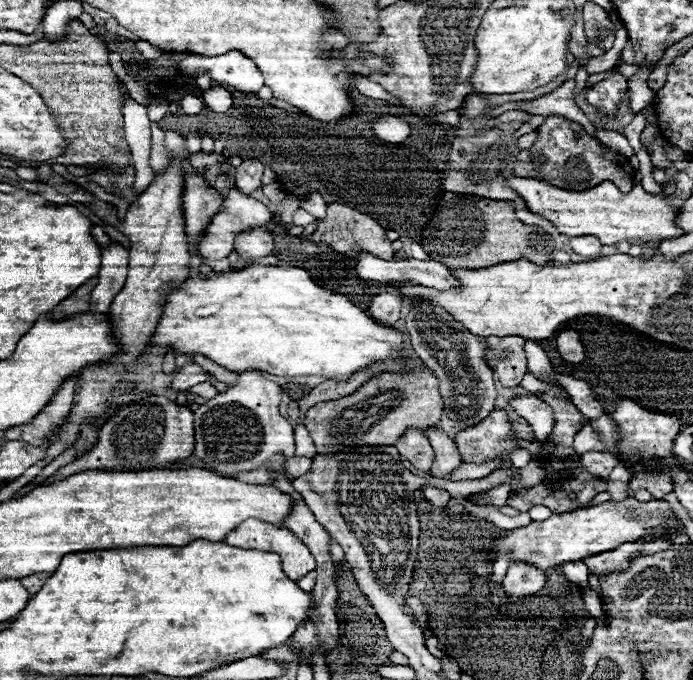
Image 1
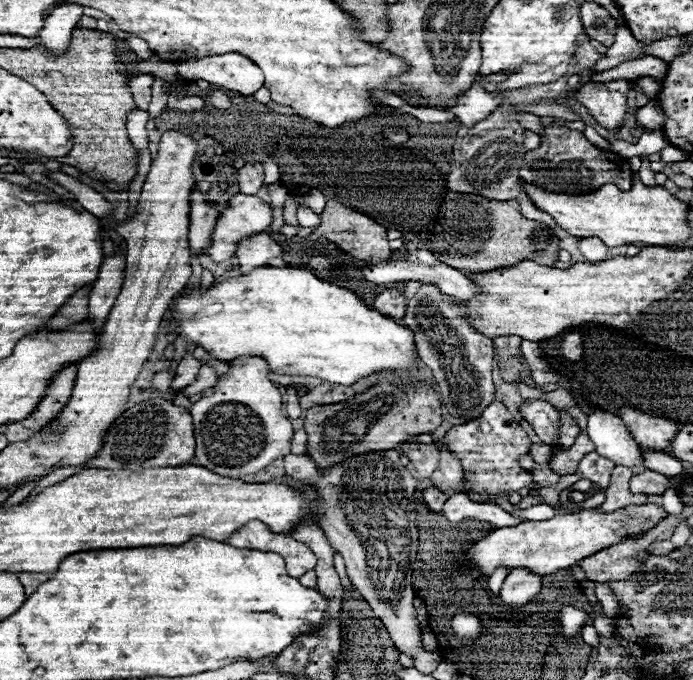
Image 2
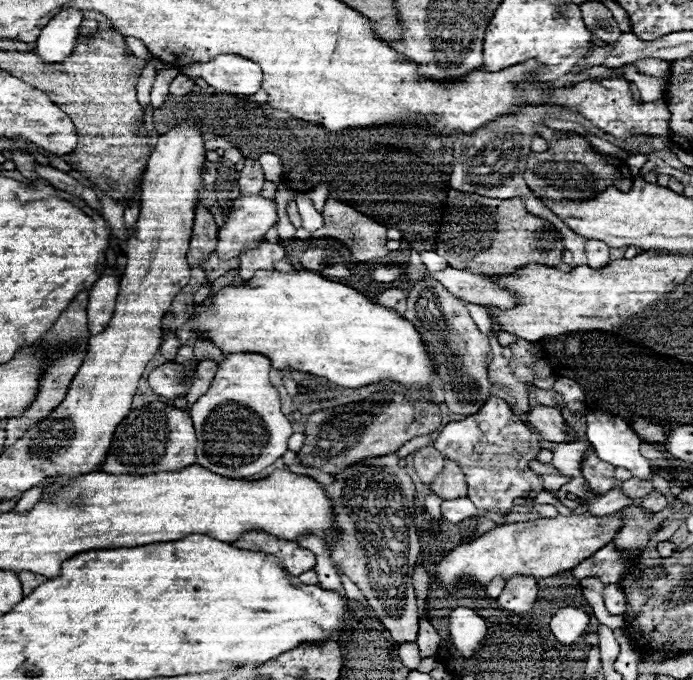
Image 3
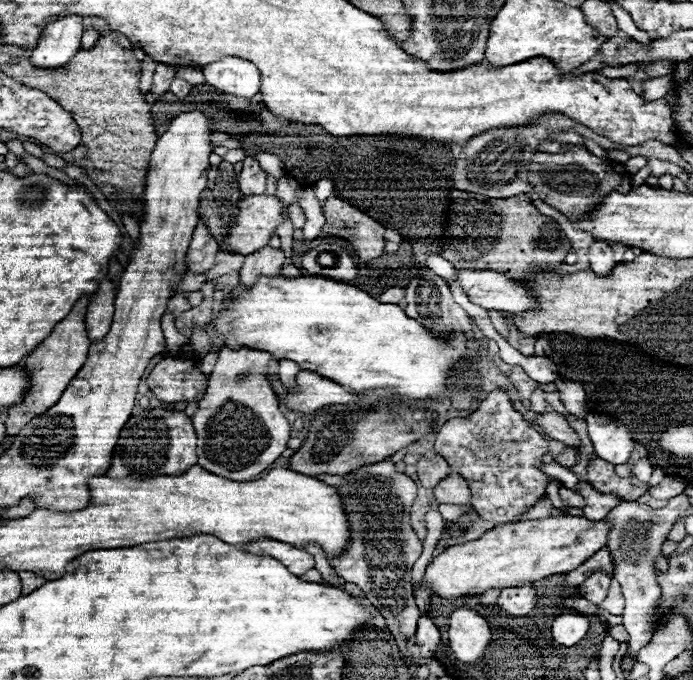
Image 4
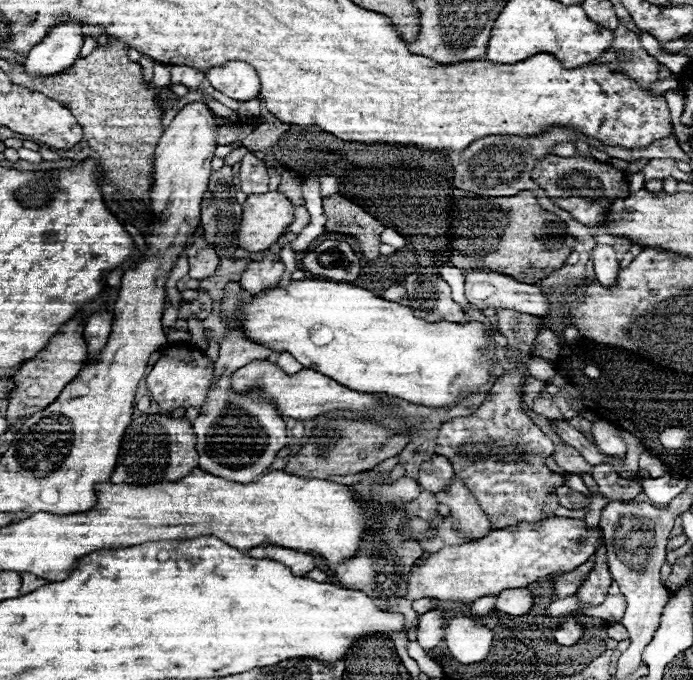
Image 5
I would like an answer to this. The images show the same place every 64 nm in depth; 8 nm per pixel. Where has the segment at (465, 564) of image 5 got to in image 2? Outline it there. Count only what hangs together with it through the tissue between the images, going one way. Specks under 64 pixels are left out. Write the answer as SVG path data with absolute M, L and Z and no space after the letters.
M630 504L618 508L616 512L602 512L600 508L590 508L574 514L556 514L554 518L542 522L528 520L512 528L498 528L480 542L476 542L468 552L464 552L464 556L468 556L468 560L472 560L476 568L480 568L486 576L490 576L498 566L506 566L508 570L530 568L532 572L544 576L568 568L578 560L584 560L612 544L620 544L628 536L644 534L666 516L668 512L660 504Z

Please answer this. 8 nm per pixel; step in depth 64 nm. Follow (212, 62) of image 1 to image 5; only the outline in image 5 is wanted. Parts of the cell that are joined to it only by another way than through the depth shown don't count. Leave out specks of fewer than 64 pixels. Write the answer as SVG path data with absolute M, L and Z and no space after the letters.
M230 60L226 64L214 66L206 72L206 80L226 96L246 102L258 96L260 92L260 78L250 64L240 60Z

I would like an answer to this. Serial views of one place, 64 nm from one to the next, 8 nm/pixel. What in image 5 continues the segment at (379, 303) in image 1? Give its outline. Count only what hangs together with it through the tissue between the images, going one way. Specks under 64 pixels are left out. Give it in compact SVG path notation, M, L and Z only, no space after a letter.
M392 286L382 294L384 300L390 302L398 302L398 304L406 304L406 288L404 286Z

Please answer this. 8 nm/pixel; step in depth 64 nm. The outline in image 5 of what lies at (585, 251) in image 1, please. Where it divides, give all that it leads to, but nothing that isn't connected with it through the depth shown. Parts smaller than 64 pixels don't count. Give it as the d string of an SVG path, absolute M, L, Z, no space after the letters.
M596 244L592 250L592 266L596 272L596 278L602 286L614 286L616 274L618 274L618 260L614 256L614 248L606 244Z

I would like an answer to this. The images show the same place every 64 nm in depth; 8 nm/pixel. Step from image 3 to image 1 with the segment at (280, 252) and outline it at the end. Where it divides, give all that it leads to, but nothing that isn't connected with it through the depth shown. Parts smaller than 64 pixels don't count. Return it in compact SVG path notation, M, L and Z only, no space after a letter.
M250 228L236 236L236 250L244 258L246 264L252 264L256 258L270 256L274 252L272 234L266 228Z

